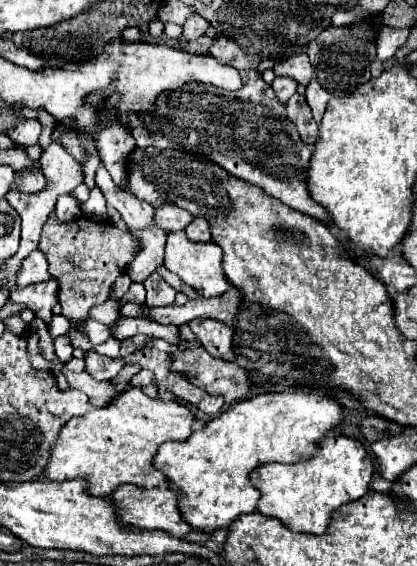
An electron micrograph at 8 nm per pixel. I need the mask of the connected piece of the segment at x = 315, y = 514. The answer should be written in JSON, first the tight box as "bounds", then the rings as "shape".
{"bounds":[251,434,373,534],"shape":[[[327,434],[323,440],[319,440],[319,446],[315,450],[315,456],[295,462],[295,464],[263,464],[257,470],[251,472],[251,484],[261,492],[257,512],[277,518],[283,522],[283,526],[289,526],[291,532],[307,532],[307,534],[323,534],[331,522],[331,510],[337,510],[339,506],[359,500],[363,494],[369,492],[369,482],[373,476],[373,464],[361,442],[345,436],[333,436]]]}

